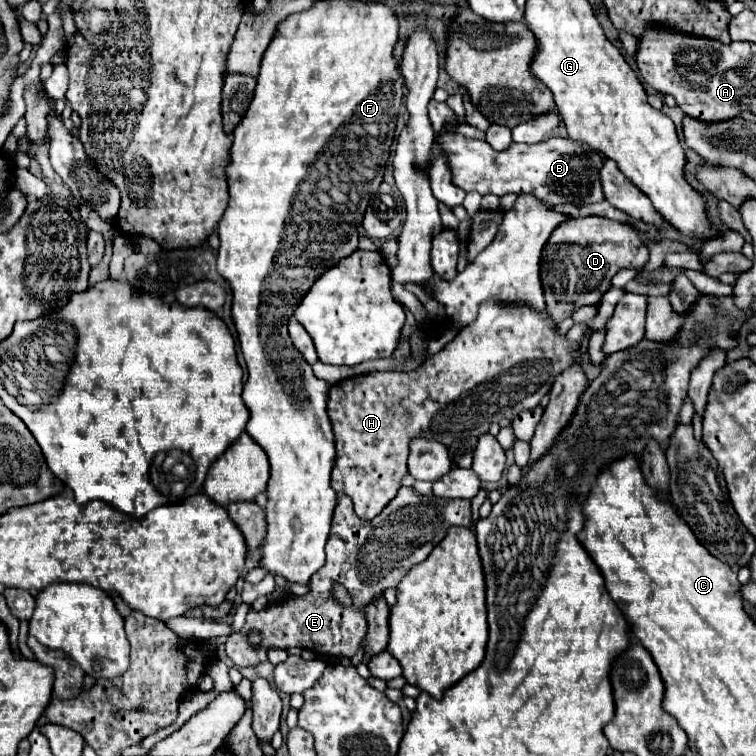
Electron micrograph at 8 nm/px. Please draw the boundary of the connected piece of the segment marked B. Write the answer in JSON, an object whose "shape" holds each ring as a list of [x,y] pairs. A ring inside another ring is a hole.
{"shape":[[[438,133],[432,145],[432,159],[442,153],[452,171],[454,185],[468,191],[478,191],[480,195],[506,195],[506,193],[530,193],[538,199],[560,205],[560,203],[598,203],[604,201],[604,193],[598,181],[604,157],[590,153],[586,147],[574,143],[572,139],[548,139],[542,143],[526,145],[512,143],[504,151],[494,151],[486,141],[470,139],[460,133]]]}

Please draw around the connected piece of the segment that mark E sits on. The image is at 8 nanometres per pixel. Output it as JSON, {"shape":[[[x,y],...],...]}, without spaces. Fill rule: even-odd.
{"shape":[[[400,487],[398,495],[378,517],[362,521],[354,513],[352,501],[340,493],[326,543],[326,563],[310,579],[312,591],[306,597],[290,597],[284,603],[268,605],[264,611],[250,609],[240,633],[226,639],[226,655],[238,669],[254,667],[260,661],[266,661],[268,647],[300,647],[318,655],[354,657],[366,635],[366,617],[362,615],[362,607],[386,589],[398,587],[402,577],[430,555],[452,525],[470,525],[470,503],[454,503],[438,497],[428,501],[428,497],[418,495],[412,487]],[[336,583],[350,593],[350,607],[342,607],[334,599],[332,591]],[[250,631],[262,633],[260,645],[250,643]]]}

